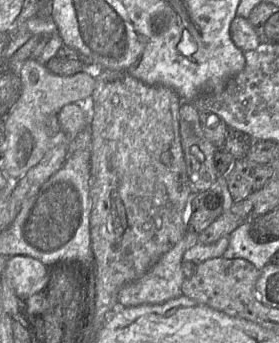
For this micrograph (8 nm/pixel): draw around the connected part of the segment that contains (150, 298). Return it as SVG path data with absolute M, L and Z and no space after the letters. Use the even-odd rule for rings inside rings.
M189 232L143 276L125 284L118 301L126 307L162 304L182 295L184 252L198 241L198 234Z

